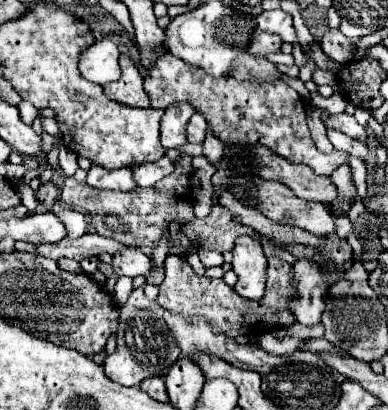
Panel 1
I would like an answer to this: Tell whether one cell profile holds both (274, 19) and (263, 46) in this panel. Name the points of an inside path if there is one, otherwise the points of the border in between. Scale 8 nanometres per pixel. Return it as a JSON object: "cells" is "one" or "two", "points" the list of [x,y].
{"cells":"two","points":[[258,29],[261,29],[263,32],[268,32],[269,34],[280,36],[284,42]]}

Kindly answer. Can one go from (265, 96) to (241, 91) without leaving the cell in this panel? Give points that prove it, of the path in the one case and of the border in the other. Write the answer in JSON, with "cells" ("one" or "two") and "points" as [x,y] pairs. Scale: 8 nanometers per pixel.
{"cells":"one","points":[[253,95]]}

